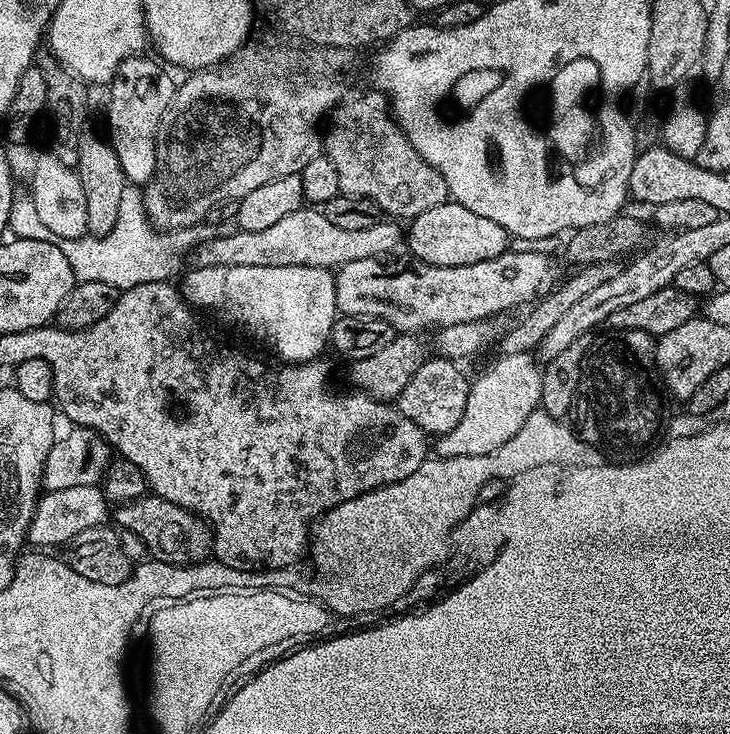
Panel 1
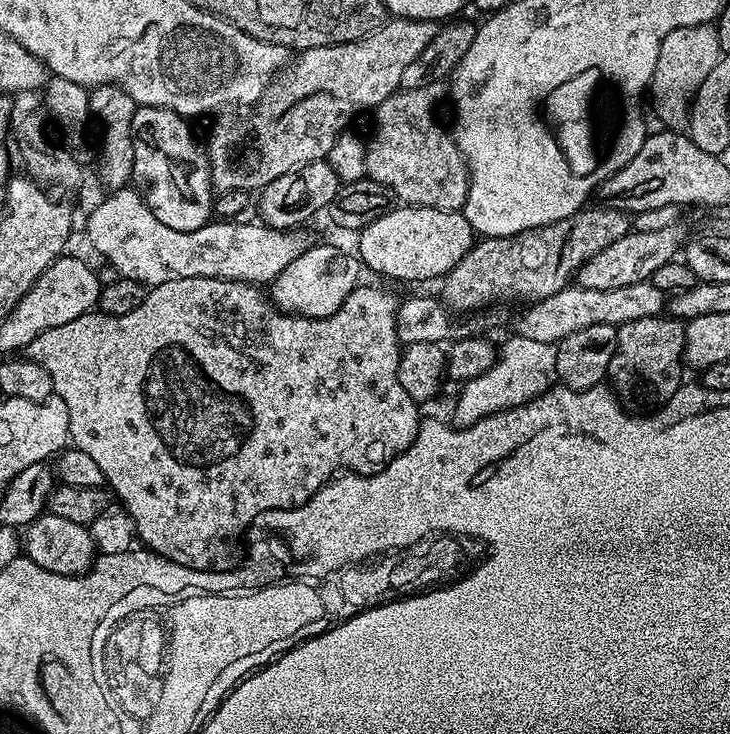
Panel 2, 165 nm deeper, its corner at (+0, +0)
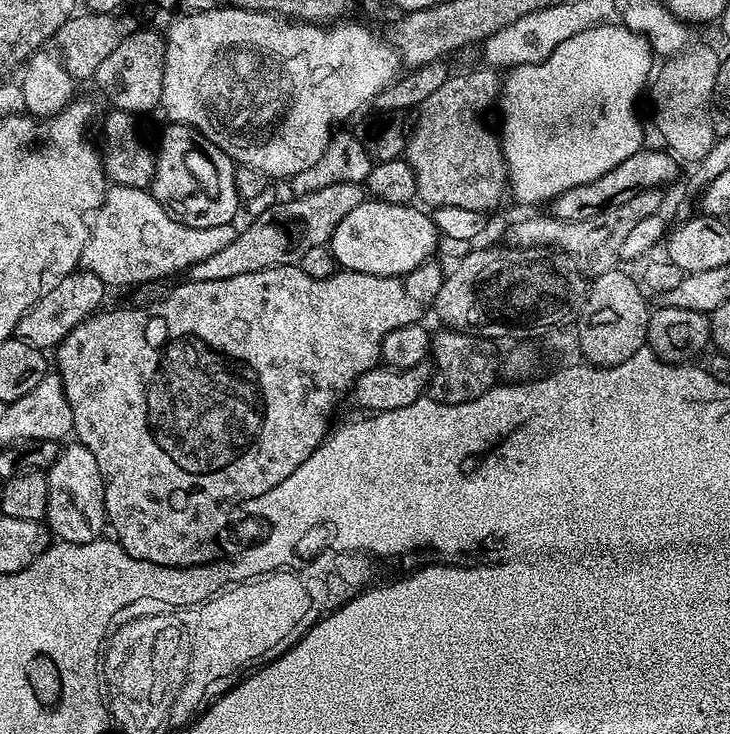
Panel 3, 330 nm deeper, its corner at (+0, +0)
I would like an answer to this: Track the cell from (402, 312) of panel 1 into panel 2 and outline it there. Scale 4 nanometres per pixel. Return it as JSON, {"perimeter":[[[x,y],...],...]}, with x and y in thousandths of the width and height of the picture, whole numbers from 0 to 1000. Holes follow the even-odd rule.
{"perimeter":[[[936,304],[911,308],[908,313],[890,313],[874,316],[863,313],[847,330],[838,330],[808,357],[803,357],[789,372],[786,381],[796,392],[808,395],[847,395],[847,390],[863,390],[867,384],[892,381],[899,368],[905,366],[914,358],[925,356],[929,345],[940,331]]]}

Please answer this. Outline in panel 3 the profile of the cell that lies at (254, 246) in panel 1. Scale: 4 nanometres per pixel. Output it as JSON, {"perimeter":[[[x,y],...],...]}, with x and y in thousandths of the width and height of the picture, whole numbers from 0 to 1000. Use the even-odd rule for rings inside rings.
{"perimeter":[[[153,253],[142,263],[142,274],[125,296],[121,328],[118,341],[112,341],[110,365],[140,379],[144,390],[160,387],[162,391],[170,392],[174,387],[188,390],[205,386],[208,381],[229,383],[230,376],[238,375],[240,371],[256,372],[258,366],[266,362],[266,357],[277,357],[279,351],[288,351],[288,346],[299,346],[299,341],[304,341],[307,335],[315,335],[315,330],[321,330],[323,317],[325,312],[318,305],[262,311],[238,298],[208,268],[207,260],[195,256]]]}

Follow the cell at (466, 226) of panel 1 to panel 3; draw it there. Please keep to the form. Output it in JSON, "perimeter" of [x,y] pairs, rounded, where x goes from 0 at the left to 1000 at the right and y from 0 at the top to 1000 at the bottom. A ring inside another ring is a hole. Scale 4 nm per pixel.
{"perimeter":[[[501,270],[496,281],[479,286],[458,313],[452,337],[455,349],[467,366],[514,376],[549,376],[593,353],[592,342],[597,338],[600,317],[597,305],[584,287],[574,289],[564,278],[530,278],[514,270]]]}

